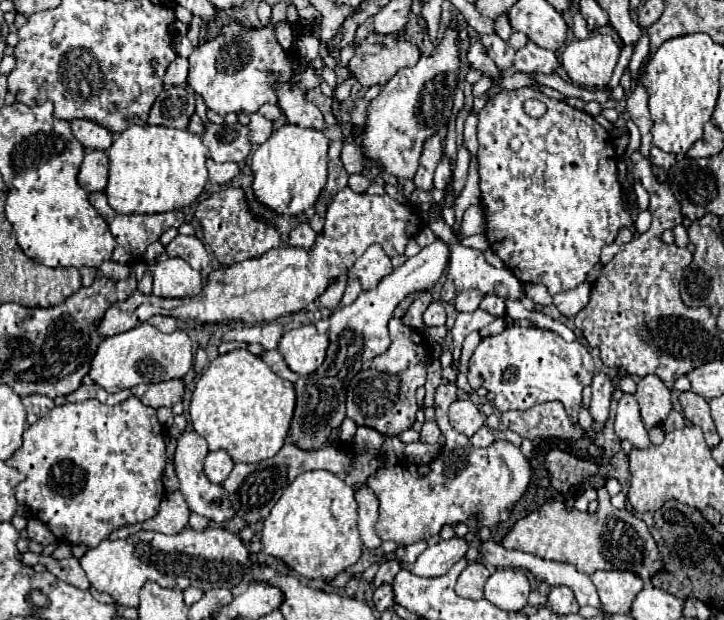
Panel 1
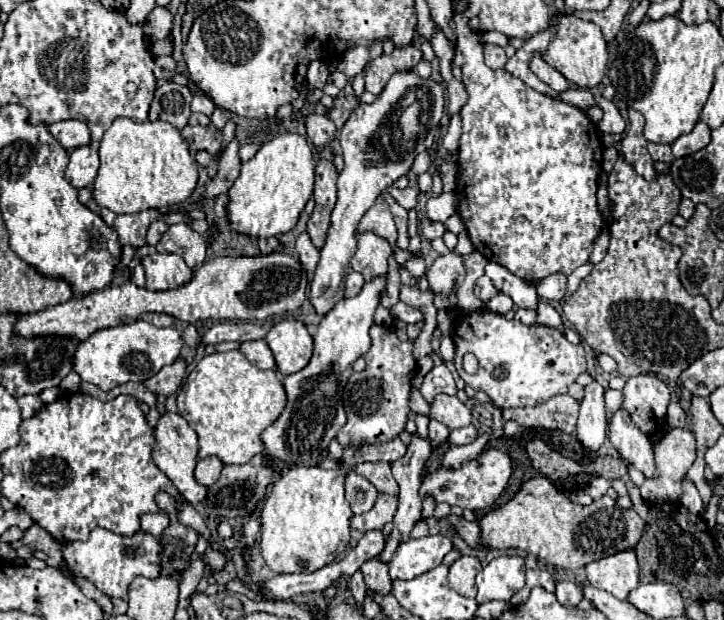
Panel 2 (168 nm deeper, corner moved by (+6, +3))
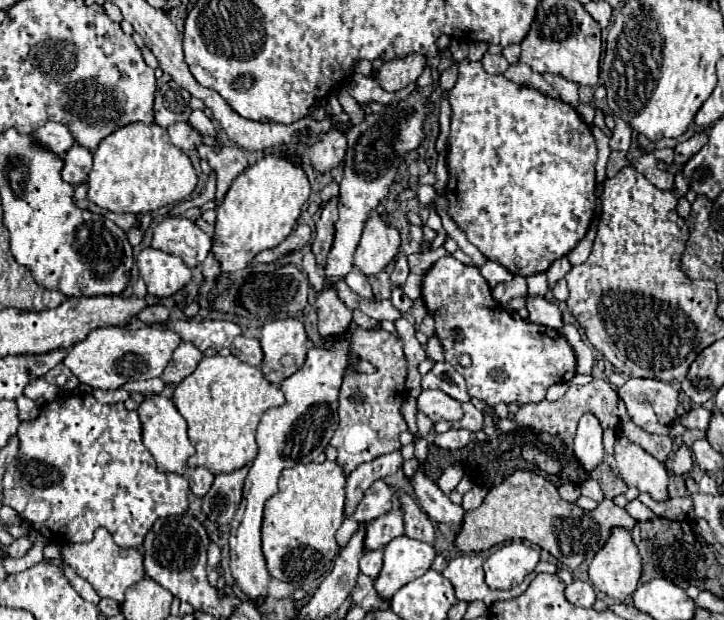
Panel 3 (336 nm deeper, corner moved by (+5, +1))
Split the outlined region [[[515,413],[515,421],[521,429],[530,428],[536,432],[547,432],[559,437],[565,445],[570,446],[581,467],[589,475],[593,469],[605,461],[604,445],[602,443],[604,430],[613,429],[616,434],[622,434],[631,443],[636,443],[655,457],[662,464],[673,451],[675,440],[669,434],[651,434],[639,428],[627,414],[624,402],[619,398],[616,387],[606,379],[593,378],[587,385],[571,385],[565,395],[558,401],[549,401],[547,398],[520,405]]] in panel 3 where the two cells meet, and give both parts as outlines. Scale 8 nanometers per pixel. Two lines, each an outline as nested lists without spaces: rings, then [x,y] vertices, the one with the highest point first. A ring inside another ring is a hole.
[[[593,378],[593,381],[587,385],[571,385],[565,395],[558,401],[549,401],[547,398],[538,401],[538,403],[530,403],[520,405],[519,411],[515,413],[515,421],[519,424],[521,429],[530,428],[536,432],[547,432],[551,435],[559,437],[567,446],[572,446],[576,435],[579,420],[585,413],[592,413],[599,424],[602,425],[603,430],[608,428],[613,429],[616,434],[622,434],[631,443],[636,443],[655,457],[657,461],[662,464],[667,462],[667,458],[673,451],[673,444],[675,440],[669,437],[669,434],[651,434],[639,428],[635,422],[631,420],[630,415],[627,414],[627,408],[624,402],[619,398],[616,387],[611,385],[606,379]]]
[[[592,413],[583,414],[571,448],[578,463],[588,475],[605,461],[603,433],[602,425]]]

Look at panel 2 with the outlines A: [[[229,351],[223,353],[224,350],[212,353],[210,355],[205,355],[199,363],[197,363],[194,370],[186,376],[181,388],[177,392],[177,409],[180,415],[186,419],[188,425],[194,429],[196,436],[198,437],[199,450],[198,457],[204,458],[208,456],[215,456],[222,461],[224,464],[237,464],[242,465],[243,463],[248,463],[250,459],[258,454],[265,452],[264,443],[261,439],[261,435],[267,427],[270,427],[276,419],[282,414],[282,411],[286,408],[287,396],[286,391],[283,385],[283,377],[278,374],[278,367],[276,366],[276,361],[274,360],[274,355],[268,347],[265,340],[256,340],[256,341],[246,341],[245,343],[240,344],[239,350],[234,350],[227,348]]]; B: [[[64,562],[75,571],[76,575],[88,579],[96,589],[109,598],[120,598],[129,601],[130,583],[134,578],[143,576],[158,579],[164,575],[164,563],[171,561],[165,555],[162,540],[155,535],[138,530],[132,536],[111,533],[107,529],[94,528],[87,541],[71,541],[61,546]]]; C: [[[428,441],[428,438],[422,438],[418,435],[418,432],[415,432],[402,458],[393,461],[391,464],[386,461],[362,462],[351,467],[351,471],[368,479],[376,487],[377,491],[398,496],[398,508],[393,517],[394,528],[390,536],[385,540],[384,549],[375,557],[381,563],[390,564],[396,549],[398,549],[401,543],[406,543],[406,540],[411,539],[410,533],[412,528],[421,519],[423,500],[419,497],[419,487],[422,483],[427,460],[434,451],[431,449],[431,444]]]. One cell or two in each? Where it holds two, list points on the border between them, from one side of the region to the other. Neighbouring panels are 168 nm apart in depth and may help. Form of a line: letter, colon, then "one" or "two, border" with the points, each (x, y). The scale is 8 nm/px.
A: two, border (239, 349), (255, 366), (277, 372)
B: one
C: two, border (391, 464), (390, 472), (397, 485), (398, 495)

